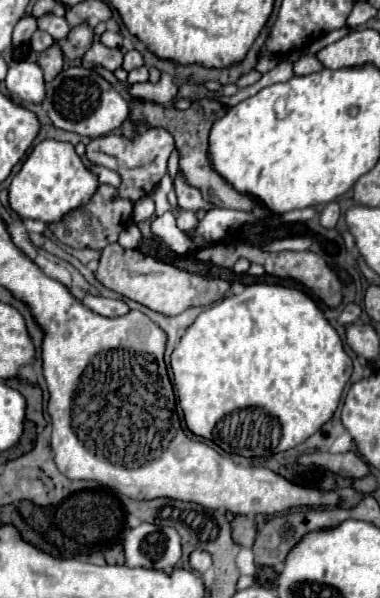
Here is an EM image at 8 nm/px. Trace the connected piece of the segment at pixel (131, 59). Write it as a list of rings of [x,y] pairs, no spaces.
[[[132,49],[132,51],[128,51],[126,55],[124,55],[124,69],[126,71],[132,71],[132,69],[136,69],[136,67],[142,67],[142,55],[136,51],[136,49]]]

